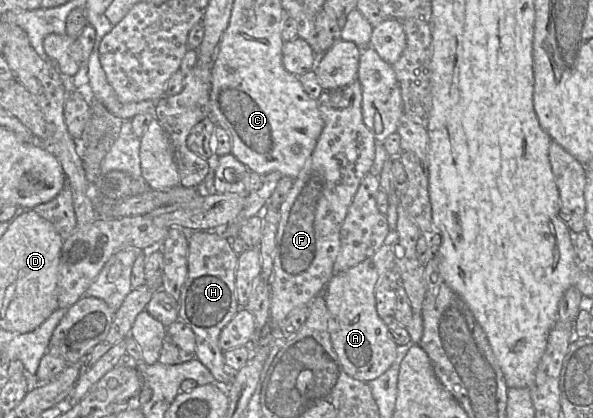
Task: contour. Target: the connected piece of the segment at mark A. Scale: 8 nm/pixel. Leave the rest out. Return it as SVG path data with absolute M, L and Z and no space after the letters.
M390 230L382 246L368 259L334 275L324 298L331 318L330 338L333 350L346 374L363 382L376 379L386 372L396 359L398 345L389 334L388 326L376 310L375 289L382 276L395 267L395 247L398 233Z

